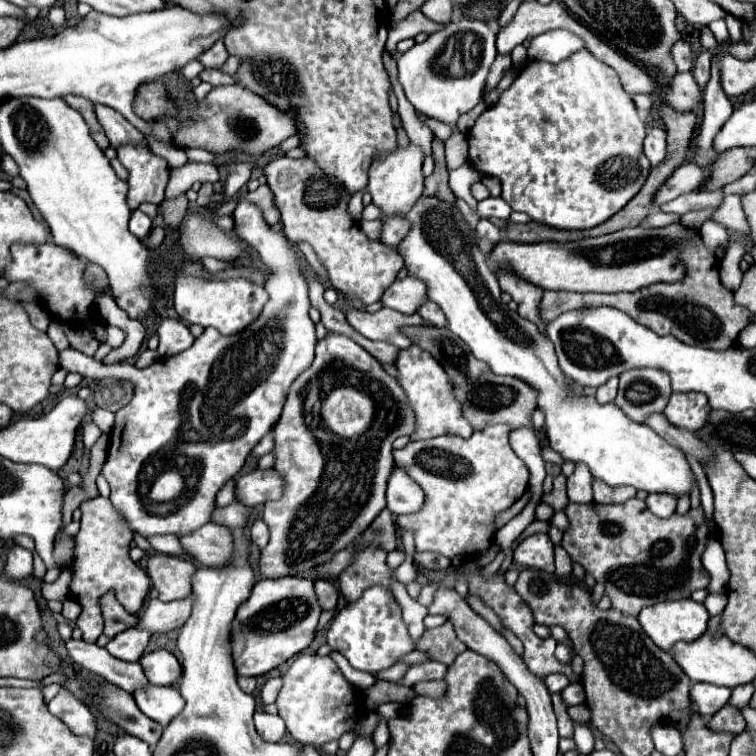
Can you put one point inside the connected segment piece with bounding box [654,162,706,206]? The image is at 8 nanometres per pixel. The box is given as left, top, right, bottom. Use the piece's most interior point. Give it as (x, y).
(688, 177)

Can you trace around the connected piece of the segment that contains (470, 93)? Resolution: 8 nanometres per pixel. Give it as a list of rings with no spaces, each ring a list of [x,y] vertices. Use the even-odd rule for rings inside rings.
[[[458,18],[446,24],[442,30],[428,36],[426,42],[414,44],[408,52],[404,52],[398,58],[398,80],[404,86],[406,98],[412,102],[412,106],[422,112],[428,118],[440,120],[440,122],[458,122],[458,118],[466,112],[470,112],[484,94],[486,78],[490,72],[490,64],[496,56],[496,34],[484,20],[470,20],[470,18]]]

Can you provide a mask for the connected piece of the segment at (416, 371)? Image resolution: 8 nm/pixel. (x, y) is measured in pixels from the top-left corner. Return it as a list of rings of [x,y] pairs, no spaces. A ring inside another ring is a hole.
[[[410,346],[408,350],[400,350],[398,358],[394,362],[398,370],[396,382],[404,390],[412,410],[414,410],[414,426],[416,430],[412,432],[410,440],[428,440],[444,434],[456,434],[462,438],[468,438],[472,434],[470,422],[462,414],[462,404],[454,396],[452,382],[440,362],[426,350],[418,346]]]

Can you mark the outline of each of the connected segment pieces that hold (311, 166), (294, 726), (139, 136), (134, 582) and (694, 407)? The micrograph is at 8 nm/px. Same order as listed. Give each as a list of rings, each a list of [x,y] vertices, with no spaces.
[[[278,156],[264,168],[264,176],[280,208],[286,238],[296,244],[308,242],[314,248],[330,274],[332,286],[346,298],[346,302],[360,300],[364,306],[378,302],[382,290],[396,280],[396,274],[402,268],[402,258],[398,258],[390,246],[370,240],[362,228],[356,226],[348,214],[350,194],[342,182],[318,168],[310,156],[300,160]]]
[[[300,654],[288,672],[282,676],[284,686],[278,694],[276,706],[278,714],[284,718],[288,734],[300,742],[314,748],[322,748],[330,740],[338,740],[344,732],[356,726],[354,692],[348,680],[342,676],[338,666],[328,656]]]
[[[96,106],[96,116],[98,116],[98,122],[102,124],[108,140],[110,140],[110,146],[118,148],[122,144],[142,144],[142,146],[148,146],[144,134],[134,128],[120,112],[114,112],[114,108],[106,108],[106,106]]]
[[[94,498],[86,500],[80,506],[82,510],[82,520],[80,520],[80,530],[76,534],[76,546],[74,546],[74,560],[70,562],[70,598],[76,600],[82,608],[80,616],[76,618],[76,626],[82,630],[82,638],[86,642],[96,642],[96,638],[102,634],[104,620],[102,620],[102,610],[100,610],[100,598],[106,592],[114,592],[118,602],[126,608],[129,614],[140,612],[144,598],[150,590],[150,578],[148,574],[136,566],[136,562],[130,560],[130,542],[132,534],[126,530],[126,524],[122,518],[118,518],[118,512],[110,504],[108,498]]]
[[[684,392],[684,394],[672,394],[670,402],[664,410],[666,418],[670,418],[670,422],[674,422],[674,426],[682,426],[686,430],[700,430],[706,420],[708,414],[712,412],[706,394],[702,392]]]

